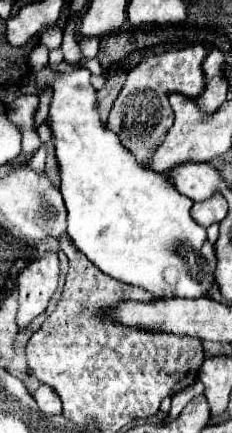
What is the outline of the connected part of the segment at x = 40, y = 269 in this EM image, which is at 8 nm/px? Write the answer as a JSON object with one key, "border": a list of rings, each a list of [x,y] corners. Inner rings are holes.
{"border":[[[45,251],[37,261],[27,265],[19,275],[19,311],[17,323],[19,327],[27,325],[33,317],[47,309],[49,299],[53,297],[59,281],[61,261],[57,251]]]}

